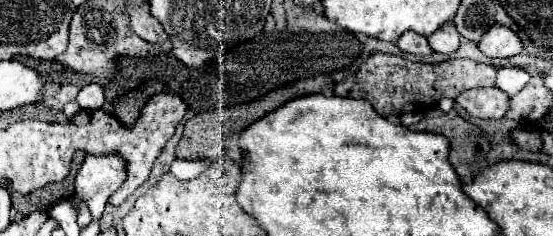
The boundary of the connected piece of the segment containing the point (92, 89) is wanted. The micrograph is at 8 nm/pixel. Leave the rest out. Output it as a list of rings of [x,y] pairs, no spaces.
[[[88,84],[78,92],[76,102],[84,108],[84,110],[92,110],[92,108],[102,108],[104,104],[104,92],[98,84]]]

